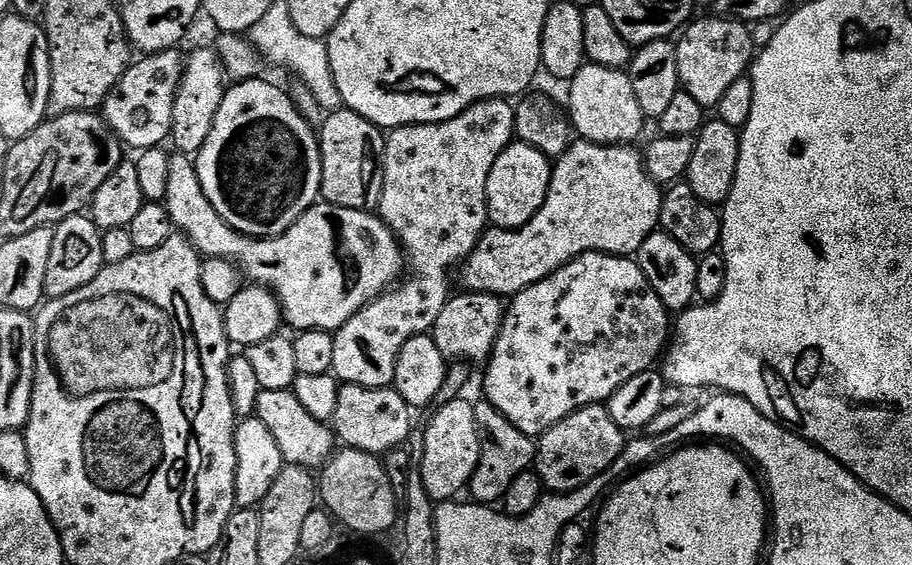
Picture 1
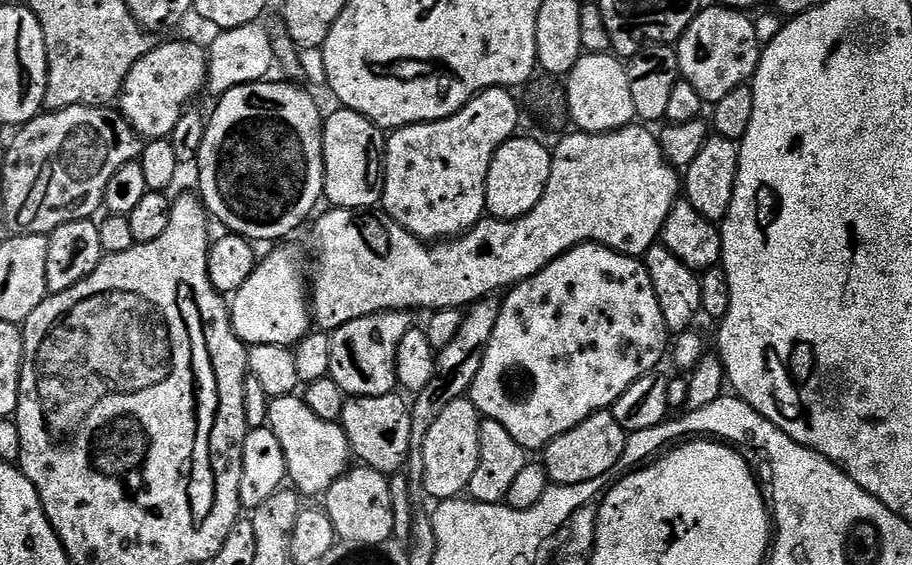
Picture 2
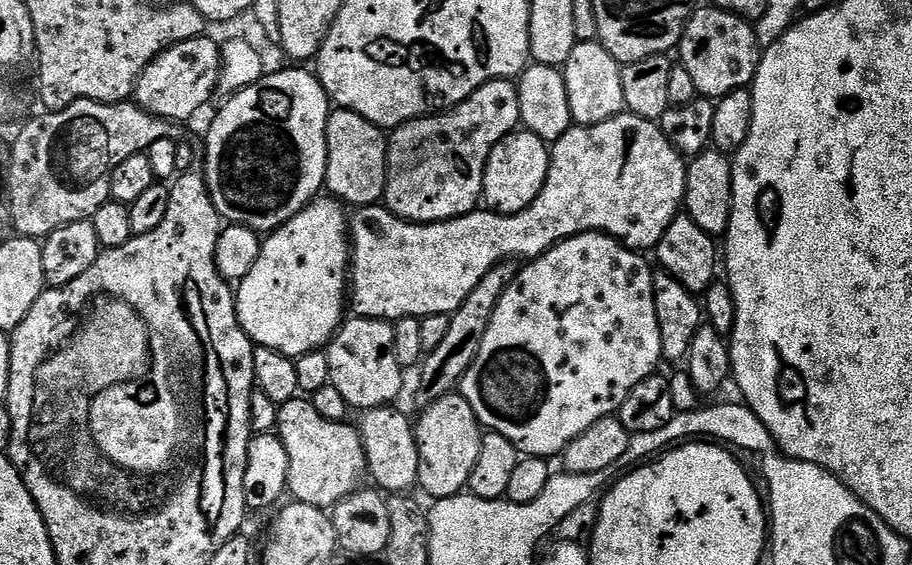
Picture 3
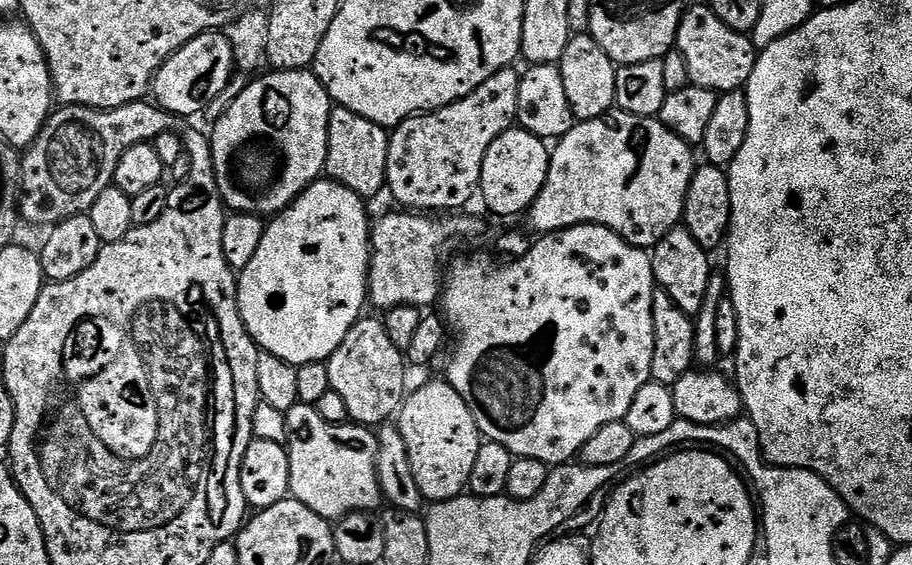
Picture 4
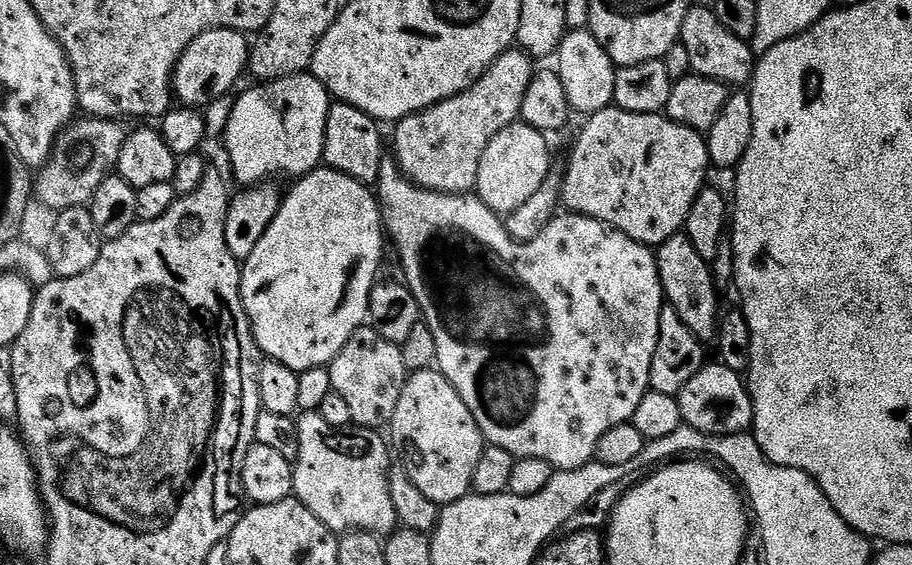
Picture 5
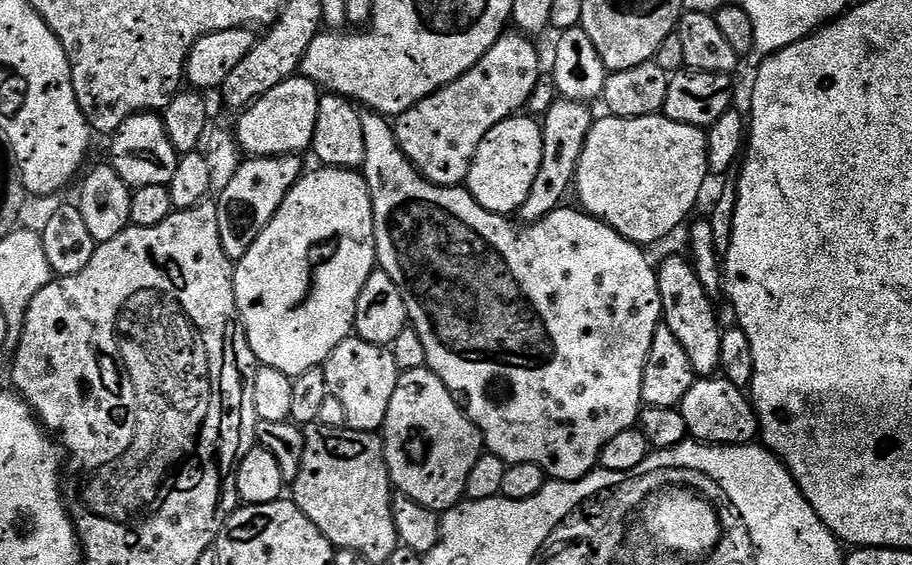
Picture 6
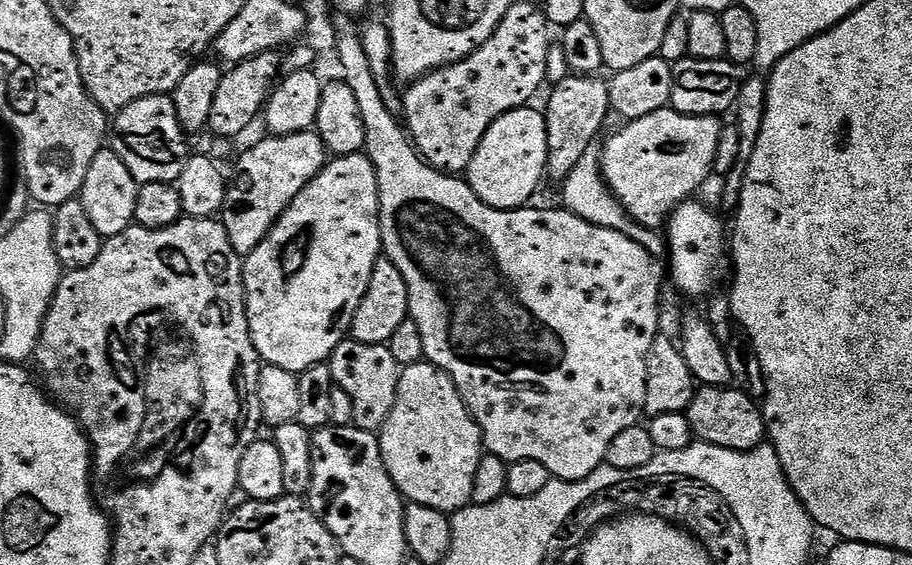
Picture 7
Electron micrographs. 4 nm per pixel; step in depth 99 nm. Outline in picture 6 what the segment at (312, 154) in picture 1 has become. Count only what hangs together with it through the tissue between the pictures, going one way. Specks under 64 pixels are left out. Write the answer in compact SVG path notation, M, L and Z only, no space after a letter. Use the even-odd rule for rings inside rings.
M302 75L291 76L286 82L274 86L270 94L258 98L250 107L239 113L235 139L249 157L290 156L307 153L318 122L322 92L313 80Z

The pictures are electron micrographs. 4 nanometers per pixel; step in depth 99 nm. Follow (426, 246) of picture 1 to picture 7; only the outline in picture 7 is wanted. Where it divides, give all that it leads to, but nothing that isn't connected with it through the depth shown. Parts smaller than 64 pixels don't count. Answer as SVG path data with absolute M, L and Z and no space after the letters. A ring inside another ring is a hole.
M513 3L512 8L502 18L502 22L495 25L491 29L492 37L489 35L485 39L482 46L478 46L478 50L474 50L474 54L470 54L466 58L462 58L458 62L448 64L444 68L437 68L428 73L426 76L421 76L419 80L407 85L408 93L403 93L403 111L402 120L406 125L406 131L416 149L433 168L437 168L439 172L445 174L464 174L467 173L470 162L474 158L474 150L478 150L478 142L482 142L482 138L486 134L486 130L490 130L492 123L498 118L502 118L502 114L506 114L515 108L525 107L536 96L536 91L544 84L544 79L548 76L548 32L550 33L550 25L548 20L539 7L536 8L532 4ZM345 338L332 351L330 367L333 385L346 390L346 398L350 398L352 424L367 432L379 433L394 406L402 371L387 344L367 344Z

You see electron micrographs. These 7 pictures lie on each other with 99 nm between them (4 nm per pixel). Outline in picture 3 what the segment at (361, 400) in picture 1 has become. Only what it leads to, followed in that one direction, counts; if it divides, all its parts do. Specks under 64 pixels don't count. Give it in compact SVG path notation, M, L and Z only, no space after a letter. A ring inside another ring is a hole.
M384 405L367 409L358 431L363 438L364 453L367 456L369 477L373 485L389 495L403 495L413 491L419 483L420 455L417 452L416 435L411 419L400 412L399 407Z

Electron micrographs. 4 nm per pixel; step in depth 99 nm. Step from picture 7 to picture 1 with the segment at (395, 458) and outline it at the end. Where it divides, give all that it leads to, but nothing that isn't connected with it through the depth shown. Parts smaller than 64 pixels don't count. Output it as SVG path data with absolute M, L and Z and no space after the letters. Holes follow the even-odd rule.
M459 398L435 409L428 428L423 429L425 453L420 463L426 494L434 502L452 502L460 491L472 483L472 475L480 461L480 431L473 401Z

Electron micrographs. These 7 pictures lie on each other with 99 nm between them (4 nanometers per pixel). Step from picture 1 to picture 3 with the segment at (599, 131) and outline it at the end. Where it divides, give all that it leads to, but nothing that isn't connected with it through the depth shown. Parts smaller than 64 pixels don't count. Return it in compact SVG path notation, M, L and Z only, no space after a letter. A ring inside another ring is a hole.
M581 40L570 50L570 58L562 66L569 95L570 114L577 125L597 124L625 111L622 66L596 40Z

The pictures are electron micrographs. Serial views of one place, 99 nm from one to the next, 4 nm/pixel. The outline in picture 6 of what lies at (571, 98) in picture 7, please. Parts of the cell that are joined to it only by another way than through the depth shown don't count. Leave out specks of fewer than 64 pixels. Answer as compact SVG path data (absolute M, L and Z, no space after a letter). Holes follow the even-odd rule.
M555 99L548 112L543 115L544 146L542 166L539 167L538 178L534 180L527 200L520 207L519 217L523 223L532 223L541 220L561 207L564 196L571 191L576 179L577 163L585 148L595 117L587 103L579 100Z

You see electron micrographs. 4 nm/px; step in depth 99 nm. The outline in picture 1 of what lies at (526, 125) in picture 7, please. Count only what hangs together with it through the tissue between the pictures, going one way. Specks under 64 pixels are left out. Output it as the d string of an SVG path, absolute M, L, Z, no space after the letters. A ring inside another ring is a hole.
M513 142L508 145L488 175L486 198L488 199L488 218L498 228L521 228L542 210L546 194L550 190L552 164L547 156L532 145Z

